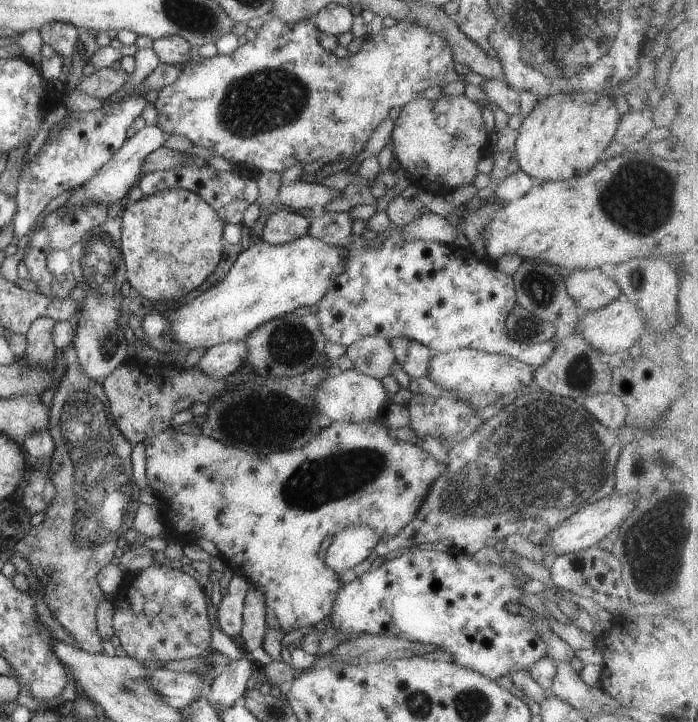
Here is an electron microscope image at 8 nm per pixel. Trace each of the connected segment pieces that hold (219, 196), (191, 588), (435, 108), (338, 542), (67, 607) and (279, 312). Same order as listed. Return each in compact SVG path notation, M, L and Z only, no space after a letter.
M208 164L203 167L174 167L167 171L142 174L136 185L140 187L144 196L169 188L186 189L195 192L216 211L216 214L224 224L234 223L235 225L243 222L244 210L250 204L256 202L259 195L257 180L232 172L225 173L224 178L222 178L222 173Z
M158 563L127 576L120 590L113 596L113 628L121 640L121 646L132 658L156 666L168 660L182 660L200 656L209 649L212 624L208 617L208 604L203 586L182 569L167 568Z
M442 94L436 100L420 95L402 107L391 132L392 152L409 180L420 190L447 195L474 182L478 161L489 141L481 110L482 106L465 94L457 97Z
M352 525L333 536L324 562L337 576L366 560L381 536L368 525Z
M73 344L64 349L62 354L65 364L64 374L54 393L49 416L49 433L53 438L55 449L48 475L55 486L55 495L44 512L43 522L32 527L28 534L20 538L13 552L28 561L39 584L43 585L45 602L53 618L56 618L61 626L74 636L76 645L80 649L96 654L103 652L102 640L96 626L96 607L104 600L97 574L114 558L119 537L133 526L136 511L142 503L139 499L141 488L132 475L131 442L125 437L122 444L120 442L114 444L116 438L112 438L110 420L108 420L110 406L101 382L94 382L83 371Z
M304 235L283 245L271 245L263 241L253 243L243 250L234 261L226 276L213 287L204 291L199 297L186 306L170 312L166 317L170 325L170 334L176 345L204 347L207 350L216 343L228 341L244 341L257 326L276 317L292 313L300 306L314 306L328 292L335 278L344 272L342 265L345 258L345 248L341 245L329 245L312 235Z

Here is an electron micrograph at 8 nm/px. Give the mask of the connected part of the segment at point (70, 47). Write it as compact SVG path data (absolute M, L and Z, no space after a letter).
M62 21L44 23L38 30L43 44L52 46L61 57L70 59L78 42L79 29Z

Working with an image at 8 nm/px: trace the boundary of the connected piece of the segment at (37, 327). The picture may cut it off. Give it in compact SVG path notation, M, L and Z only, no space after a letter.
M38 317L32 322L25 334L27 347L24 356L28 364L46 370L54 367L55 353L58 352L58 348L53 343L52 333L56 323L49 317Z

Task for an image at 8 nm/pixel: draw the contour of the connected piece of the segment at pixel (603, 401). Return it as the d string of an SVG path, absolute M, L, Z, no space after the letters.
M612 392L587 395L582 405L605 427L617 429L625 425L628 409L622 399Z

